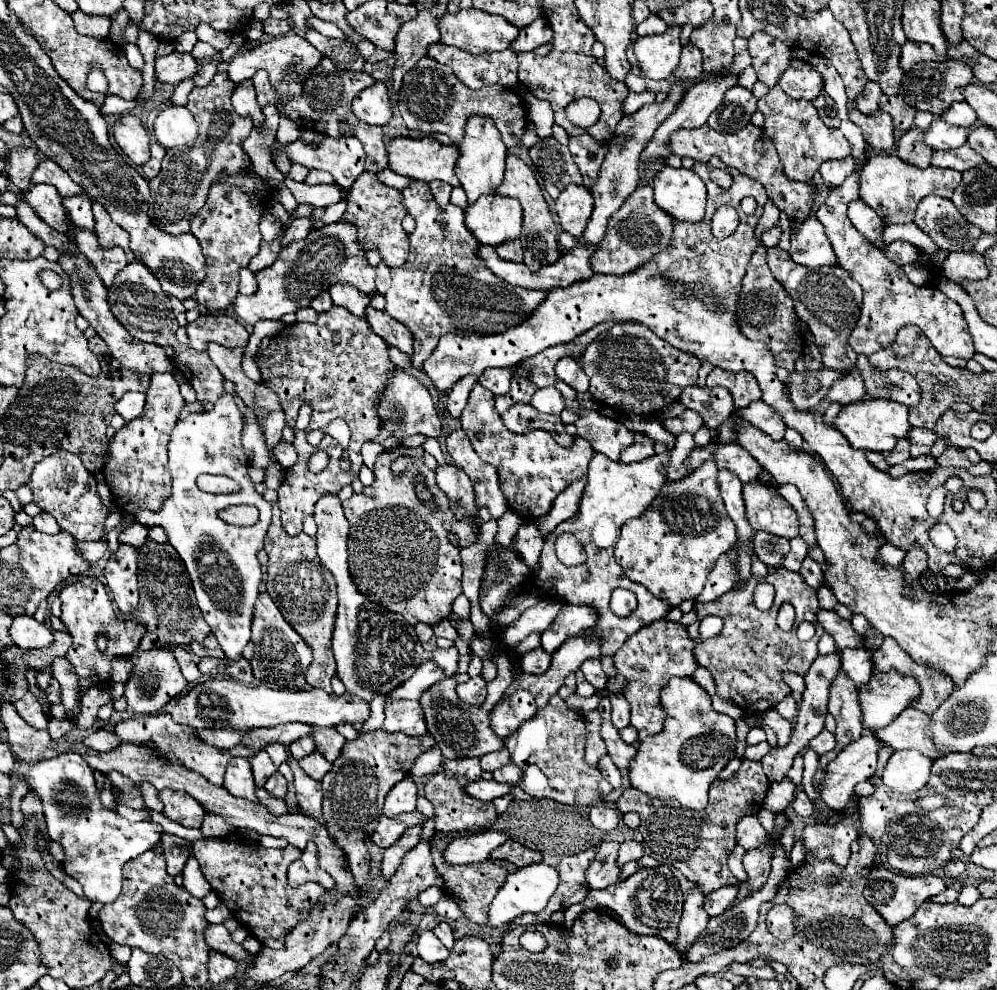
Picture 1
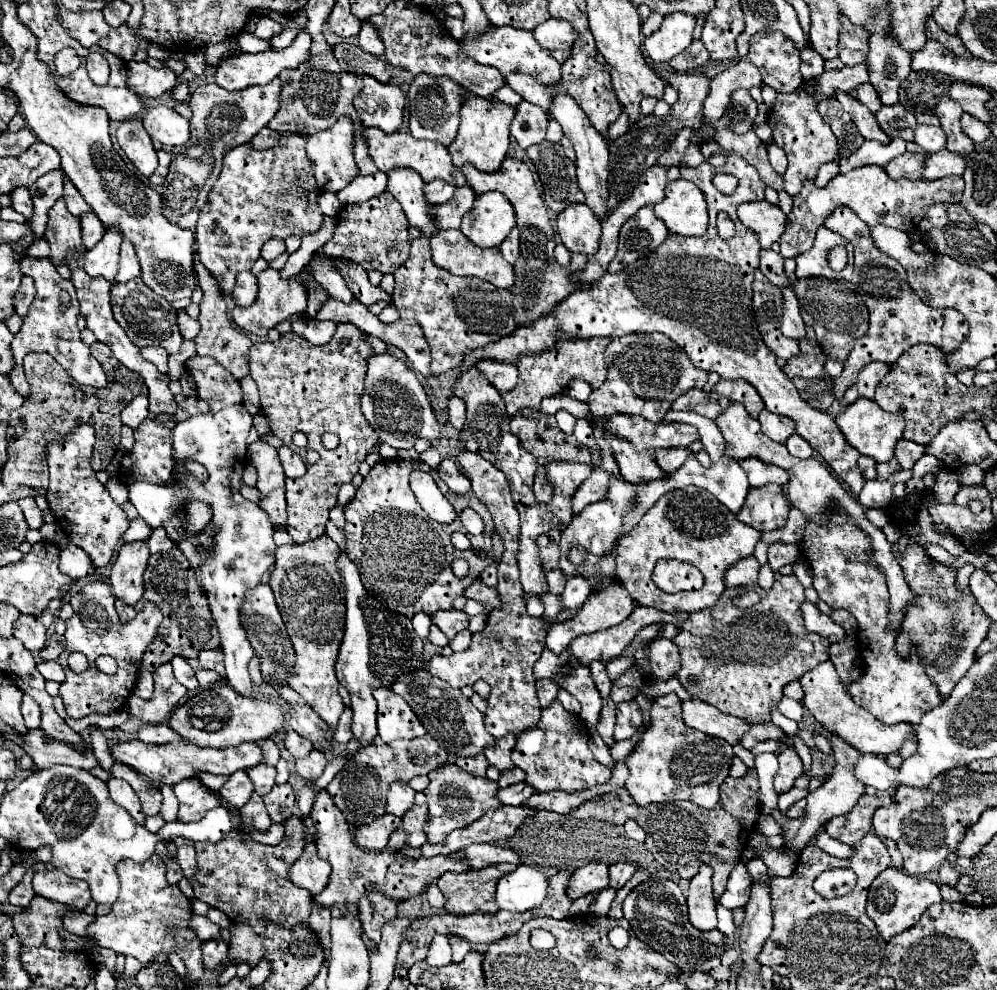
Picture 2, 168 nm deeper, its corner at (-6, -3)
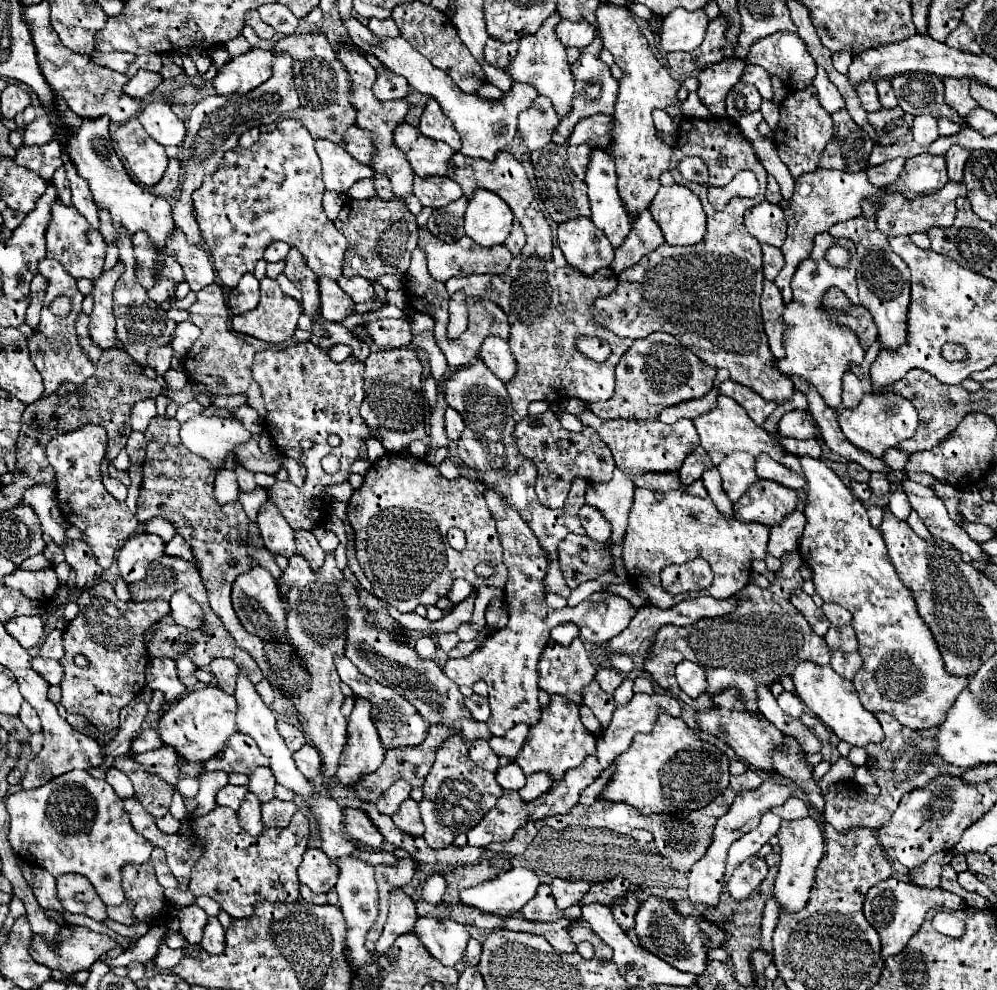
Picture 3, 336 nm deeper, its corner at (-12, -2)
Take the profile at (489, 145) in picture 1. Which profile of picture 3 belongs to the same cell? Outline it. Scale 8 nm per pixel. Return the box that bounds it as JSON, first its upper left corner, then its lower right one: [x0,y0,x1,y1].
[345,19,539,161]

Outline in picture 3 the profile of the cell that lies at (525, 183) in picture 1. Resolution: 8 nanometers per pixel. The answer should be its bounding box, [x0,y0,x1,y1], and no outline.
[445,151,633,421]

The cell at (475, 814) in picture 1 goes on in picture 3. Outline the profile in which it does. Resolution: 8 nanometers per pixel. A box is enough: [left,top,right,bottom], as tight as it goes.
[419,735,503,849]

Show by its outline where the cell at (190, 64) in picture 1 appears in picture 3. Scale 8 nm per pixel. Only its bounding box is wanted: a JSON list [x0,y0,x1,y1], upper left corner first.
[125,69,163,99]

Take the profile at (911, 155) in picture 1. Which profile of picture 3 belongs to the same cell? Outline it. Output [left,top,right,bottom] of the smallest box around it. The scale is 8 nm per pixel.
[867,157,905,187]

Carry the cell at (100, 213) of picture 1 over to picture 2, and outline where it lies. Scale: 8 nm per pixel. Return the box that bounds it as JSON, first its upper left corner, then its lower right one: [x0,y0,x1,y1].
[83,228,123,284]

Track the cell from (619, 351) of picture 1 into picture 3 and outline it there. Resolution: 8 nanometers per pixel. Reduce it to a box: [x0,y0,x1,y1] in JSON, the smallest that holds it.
[591,333,715,419]

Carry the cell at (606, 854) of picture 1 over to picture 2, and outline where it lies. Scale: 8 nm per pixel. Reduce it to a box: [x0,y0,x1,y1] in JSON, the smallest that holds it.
[567,862,609,900]

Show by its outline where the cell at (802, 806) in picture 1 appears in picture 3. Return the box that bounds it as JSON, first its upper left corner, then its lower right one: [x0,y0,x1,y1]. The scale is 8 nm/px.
[771,797,811,819]

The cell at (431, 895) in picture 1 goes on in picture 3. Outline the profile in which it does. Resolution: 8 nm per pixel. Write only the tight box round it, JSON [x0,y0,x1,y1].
[423,873,447,905]

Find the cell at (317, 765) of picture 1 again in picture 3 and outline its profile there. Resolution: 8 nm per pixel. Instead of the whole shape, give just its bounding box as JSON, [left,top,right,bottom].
[293,745,321,781]

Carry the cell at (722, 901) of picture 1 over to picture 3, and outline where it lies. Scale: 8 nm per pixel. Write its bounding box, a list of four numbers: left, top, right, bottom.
[729,855,767,901]

